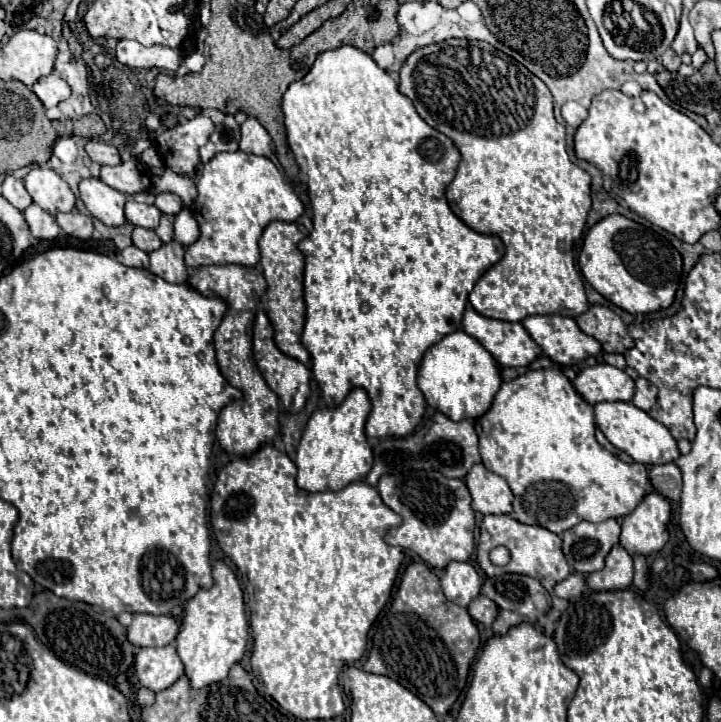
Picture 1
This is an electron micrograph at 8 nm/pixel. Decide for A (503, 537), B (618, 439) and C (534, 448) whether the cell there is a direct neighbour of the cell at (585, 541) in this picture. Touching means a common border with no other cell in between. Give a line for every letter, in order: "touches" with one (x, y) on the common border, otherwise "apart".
A: touches (564, 555)
B: apart
C: touches (589, 521)

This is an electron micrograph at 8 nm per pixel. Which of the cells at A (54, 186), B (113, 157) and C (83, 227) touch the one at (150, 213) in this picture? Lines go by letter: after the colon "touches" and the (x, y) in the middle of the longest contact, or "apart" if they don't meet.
A: apart
B: apart
C: apart

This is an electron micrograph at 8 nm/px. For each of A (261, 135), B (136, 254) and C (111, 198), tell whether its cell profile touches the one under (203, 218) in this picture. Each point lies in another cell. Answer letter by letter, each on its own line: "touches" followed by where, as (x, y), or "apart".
A: touches (252, 153)
B: apart
C: apart

